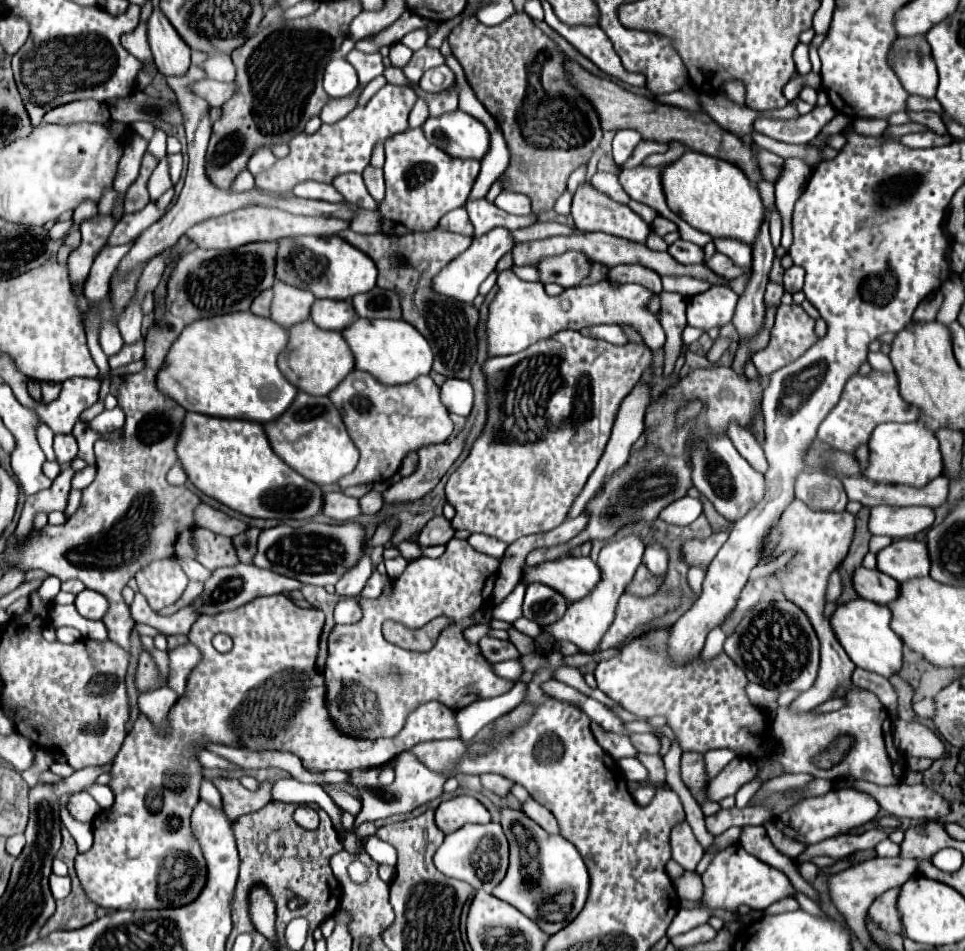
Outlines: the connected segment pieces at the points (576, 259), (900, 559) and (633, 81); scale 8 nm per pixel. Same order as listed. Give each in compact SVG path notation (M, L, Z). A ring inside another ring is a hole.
M564 253L552 259L542 259L536 267L540 271L542 283L558 283L564 289L576 287L590 271L590 261L582 253Z
M898 539L884 547L878 553L878 569L898 583L928 577L930 573L930 557L924 541L916 539Z
M542 1L546 23L558 31L568 43L572 43L584 57L588 57L596 67L600 67L604 73L618 77L620 81L626 81L630 85L646 85L646 77L642 73L630 73L624 69L618 53L614 51L608 35L600 27L566 27L562 23L548 1Z

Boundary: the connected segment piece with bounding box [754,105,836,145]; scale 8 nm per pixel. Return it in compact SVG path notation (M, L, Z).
M824 105L824 107L814 107L810 113L798 115L796 119L758 117L754 121L754 129L772 139L802 145L814 139L834 115L836 115L836 109L832 105Z

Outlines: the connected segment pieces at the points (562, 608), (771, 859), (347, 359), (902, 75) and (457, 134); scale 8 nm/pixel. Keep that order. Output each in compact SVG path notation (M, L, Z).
M530 583L526 589L522 609L526 619L536 621L542 627L562 619L562 615L568 609L568 601L564 599L564 595L560 595L558 591L544 583Z
M760 825L760 827L744 827L742 835L740 835L740 845L754 857L758 857L760 861L768 863L770 867L776 867L778 871L782 871L790 883L806 893L810 899L816 899L816 891L812 889L812 885L808 881L804 881L798 873L798 865L796 861L792 861L790 857L782 855L772 843L770 843L770 837L766 833L766 829Z
M312 319L302 321L290 327L288 331L290 331L290 345L286 349L286 355L290 371L284 371L284 375L300 391L306 391L310 395L328 395L350 371L354 371L354 355L340 331L320 329L314 325Z
M900 49L892 57L892 69L910 95L924 95L924 97L936 95L938 71L932 55L914 51L906 53Z
M460 109L442 117L428 117L422 129L426 139L450 157L480 161L490 149L490 133L486 125Z

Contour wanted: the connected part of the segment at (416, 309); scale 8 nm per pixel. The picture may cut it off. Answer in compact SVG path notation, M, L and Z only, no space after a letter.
M344 229L340 233L344 241L364 251L378 267L378 287L382 289L396 289L402 301L402 319L414 325L430 343L434 351L434 371L442 373L444 377L456 379L470 379L472 367L478 355L478 337L476 327L480 319L480 311L472 303L458 303L456 299L446 299L438 295L432 287L434 275L442 271L452 259L464 253L472 237L464 237L450 231L426 231L426 233L406 233L406 235L360 235L352 229Z

